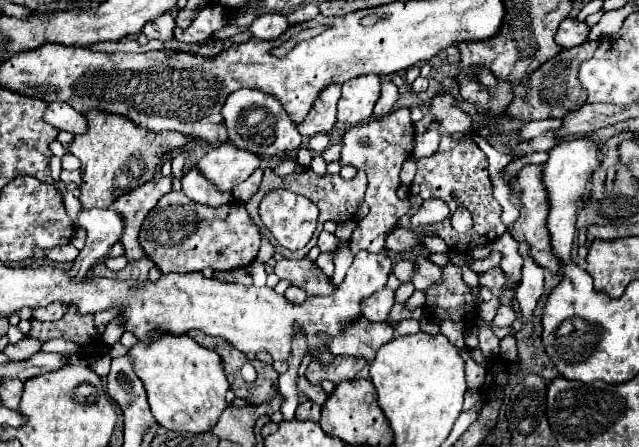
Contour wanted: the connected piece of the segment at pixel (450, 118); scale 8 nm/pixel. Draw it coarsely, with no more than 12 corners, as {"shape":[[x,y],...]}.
{"shape":[[436,95],[430,113],[414,123],[416,134],[438,119],[450,135],[468,133],[472,119],[452,95]]}

